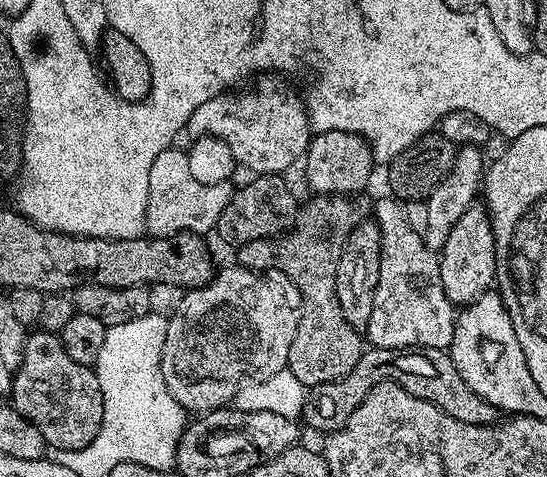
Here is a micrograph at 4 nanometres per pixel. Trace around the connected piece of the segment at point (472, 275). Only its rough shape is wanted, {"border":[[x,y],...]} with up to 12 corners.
{"border":[[484,207],[451,226],[439,253],[443,290],[474,304],[497,279]]}

